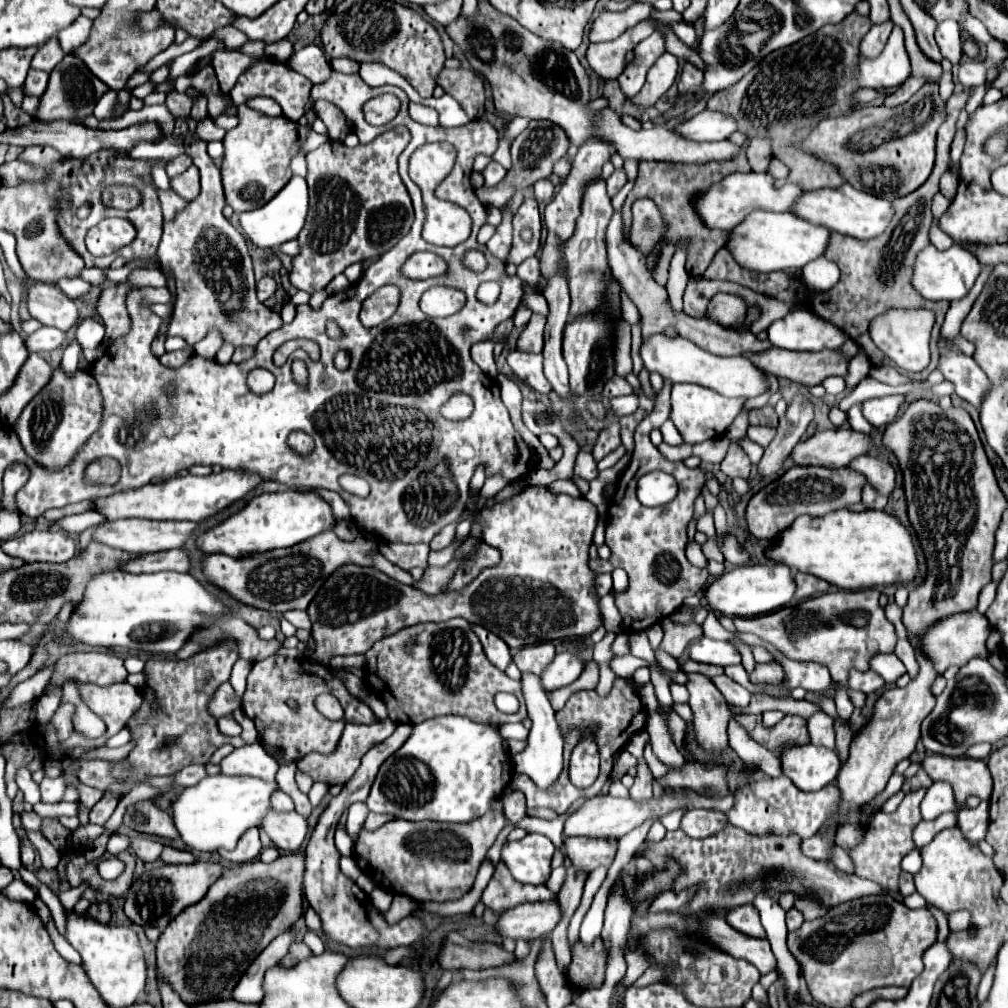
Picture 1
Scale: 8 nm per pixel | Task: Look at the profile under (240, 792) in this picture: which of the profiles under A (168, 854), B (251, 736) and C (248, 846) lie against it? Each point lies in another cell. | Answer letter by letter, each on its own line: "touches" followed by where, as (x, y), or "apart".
A: touches (191, 850)
B: apart
C: touches (237, 841)

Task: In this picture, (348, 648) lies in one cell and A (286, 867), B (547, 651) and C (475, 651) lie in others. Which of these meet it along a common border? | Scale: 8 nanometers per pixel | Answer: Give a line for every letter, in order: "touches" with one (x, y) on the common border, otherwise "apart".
A: apart
B: touches (532, 644)
C: touches (417, 624)

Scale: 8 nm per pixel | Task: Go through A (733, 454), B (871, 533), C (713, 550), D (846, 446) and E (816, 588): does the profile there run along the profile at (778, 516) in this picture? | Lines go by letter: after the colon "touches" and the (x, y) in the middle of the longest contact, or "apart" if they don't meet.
A: apart
B: touches (806, 514)
C: apart
D: touches (822, 466)
E: apart

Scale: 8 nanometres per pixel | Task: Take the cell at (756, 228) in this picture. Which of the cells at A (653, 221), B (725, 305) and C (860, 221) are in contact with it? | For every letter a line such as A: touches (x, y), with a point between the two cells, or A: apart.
A: apart
B: apart
C: touches (809, 221)

